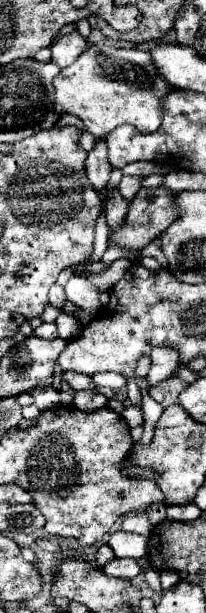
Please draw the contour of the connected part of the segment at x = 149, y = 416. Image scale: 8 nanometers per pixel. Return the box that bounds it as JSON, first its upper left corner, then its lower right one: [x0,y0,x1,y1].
[139,393,162,446]

